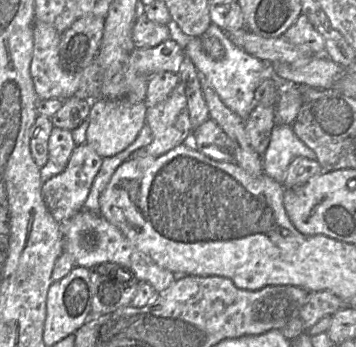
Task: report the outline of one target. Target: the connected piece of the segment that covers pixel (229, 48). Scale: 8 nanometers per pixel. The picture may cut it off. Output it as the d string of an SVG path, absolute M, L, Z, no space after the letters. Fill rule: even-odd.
M211 23L207 31L200 38L187 38L184 53L189 56L196 70L216 91L222 102L234 113L246 120L254 107L255 90L265 80L275 78L273 69L267 64L239 49L227 36L227 33ZM214 37L224 47L224 57L220 61L209 58L202 49L201 40Z

